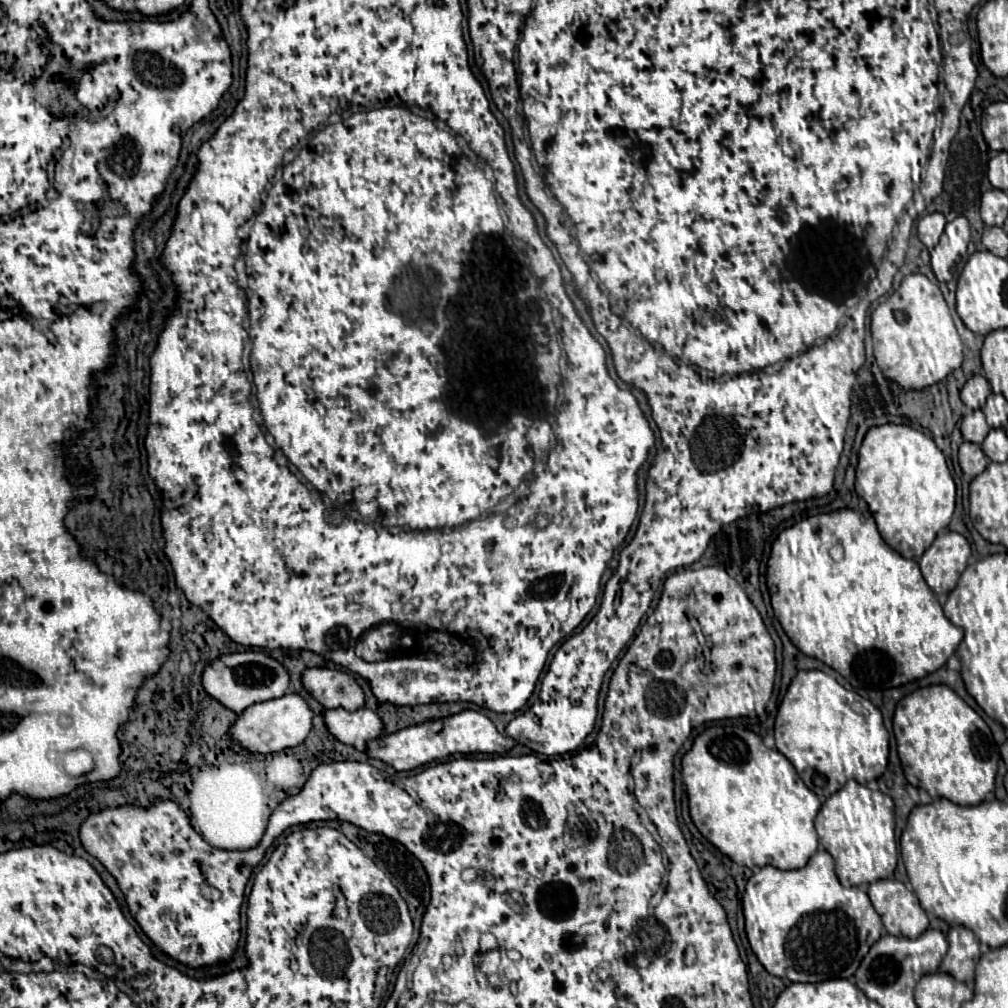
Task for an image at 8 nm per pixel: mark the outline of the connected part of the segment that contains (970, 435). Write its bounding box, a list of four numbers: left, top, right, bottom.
[960,409,990,443]

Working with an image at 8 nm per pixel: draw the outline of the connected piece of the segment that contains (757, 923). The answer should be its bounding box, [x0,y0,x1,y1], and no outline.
[742,851,882,983]

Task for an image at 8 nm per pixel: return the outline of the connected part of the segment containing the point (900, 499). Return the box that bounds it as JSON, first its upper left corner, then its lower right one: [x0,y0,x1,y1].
[856,425,956,559]

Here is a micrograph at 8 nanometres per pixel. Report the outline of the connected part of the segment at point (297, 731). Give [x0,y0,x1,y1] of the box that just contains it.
[228,693,314,753]

